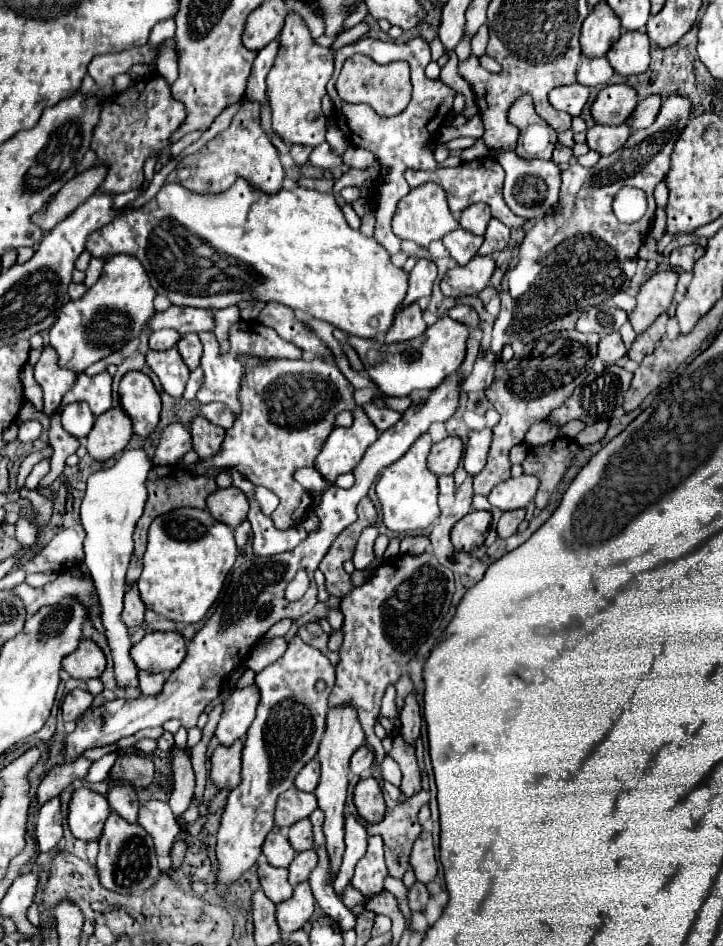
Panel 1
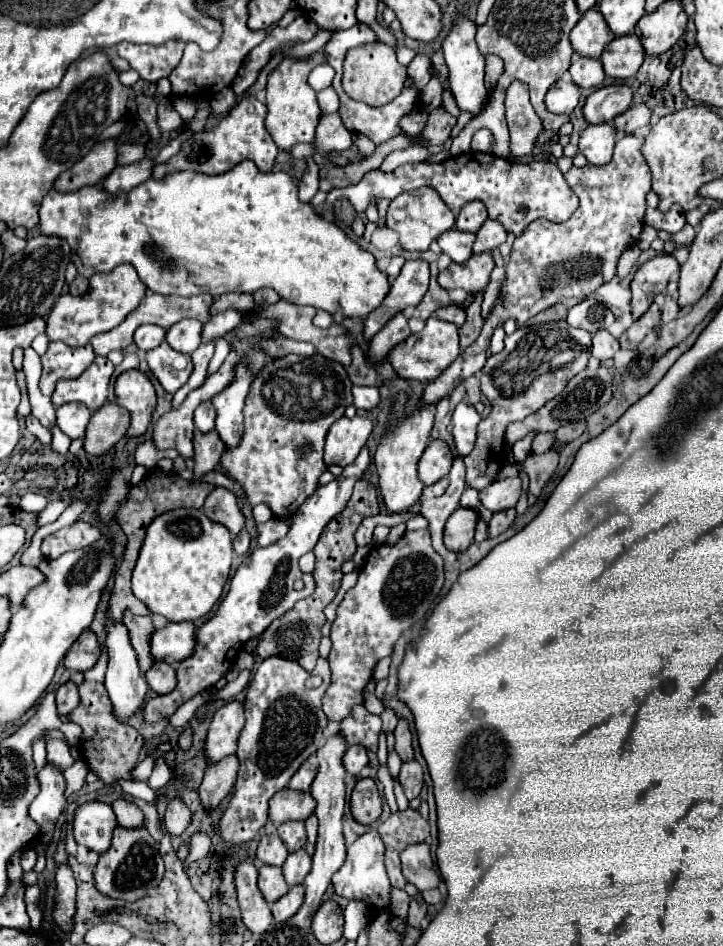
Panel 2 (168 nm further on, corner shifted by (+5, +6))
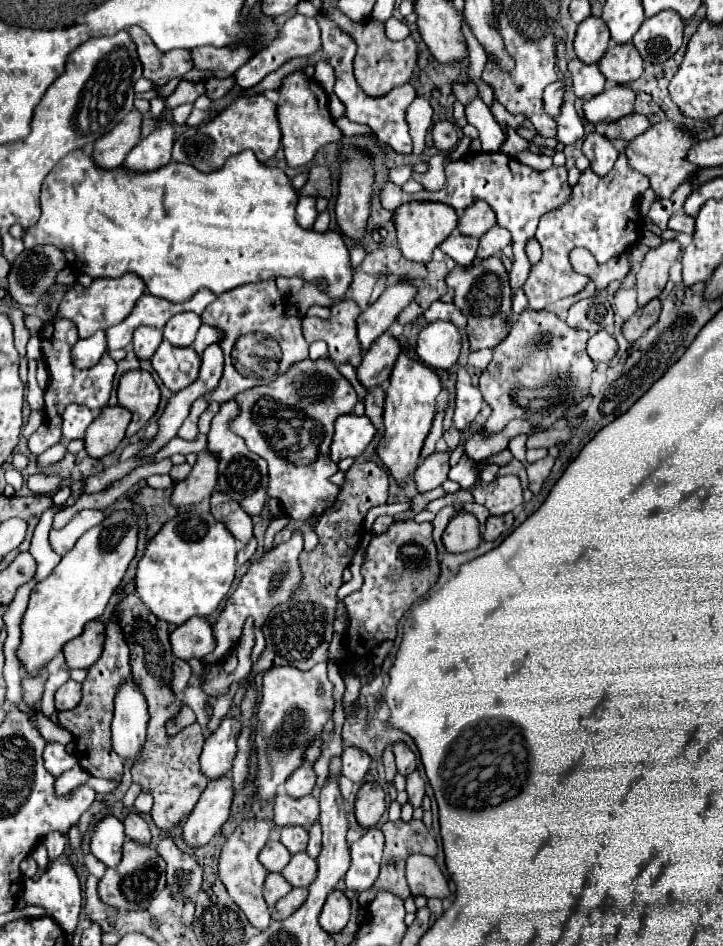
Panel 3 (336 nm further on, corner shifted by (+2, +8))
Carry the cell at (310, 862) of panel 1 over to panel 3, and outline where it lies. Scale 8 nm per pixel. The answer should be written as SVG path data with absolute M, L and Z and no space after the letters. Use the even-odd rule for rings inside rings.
M306 852L294 854L288 866L282 870L282 876L292 884L292 886L308 886L316 878L318 864L314 858L310 858Z

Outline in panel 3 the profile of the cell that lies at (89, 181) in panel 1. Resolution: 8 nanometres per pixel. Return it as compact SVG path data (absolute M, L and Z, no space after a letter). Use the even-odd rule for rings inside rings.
M136 110L124 116L124 120L112 132L96 140L92 160L104 170L120 168L126 154L140 142L140 122L142 114Z

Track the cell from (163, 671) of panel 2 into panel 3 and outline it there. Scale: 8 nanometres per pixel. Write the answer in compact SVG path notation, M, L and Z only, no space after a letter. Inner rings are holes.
M176 658L176 660L174 660L174 666L172 666L172 680L170 680L172 692L182 692L182 690L188 686L190 676L192 676L190 666L188 666L184 660Z

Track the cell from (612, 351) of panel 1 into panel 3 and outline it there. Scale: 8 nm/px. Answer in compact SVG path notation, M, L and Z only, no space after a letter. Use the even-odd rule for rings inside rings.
M600 330L596 332L590 340L588 340L588 356L596 362L608 362L614 358L614 354L618 352L618 342L616 338L606 332L606 330Z

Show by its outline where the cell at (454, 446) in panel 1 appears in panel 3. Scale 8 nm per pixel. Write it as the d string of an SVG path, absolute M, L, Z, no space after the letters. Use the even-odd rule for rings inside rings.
M432 452L414 472L414 482L420 492L434 490L442 486L442 482L448 478L448 452Z

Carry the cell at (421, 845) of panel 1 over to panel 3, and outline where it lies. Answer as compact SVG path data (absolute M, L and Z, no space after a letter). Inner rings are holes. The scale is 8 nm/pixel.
M412 854L406 862L406 880L412 896L426 898L446 898L450 894L448 882L438 868L436 860L426 854Z

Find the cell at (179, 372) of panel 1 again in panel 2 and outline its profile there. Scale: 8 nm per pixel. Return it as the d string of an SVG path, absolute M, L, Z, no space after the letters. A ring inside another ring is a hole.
M167 342L157 346L155 350L147 352L149 370L155 374L159 384L169 392L175 394L187 380L193 370L193 362L187 354L175 352ZM191 364L191 370L189 370Z

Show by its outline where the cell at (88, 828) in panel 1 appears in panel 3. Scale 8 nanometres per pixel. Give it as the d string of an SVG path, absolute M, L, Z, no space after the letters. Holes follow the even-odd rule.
M108 814L90 832L90 852L106 866L116 866L122 856L124 838L126 836L122 822L116 816Z

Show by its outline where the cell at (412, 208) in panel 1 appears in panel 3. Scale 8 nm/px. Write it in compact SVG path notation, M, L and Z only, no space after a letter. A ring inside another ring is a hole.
M408 202L402 208L394 210L394 226L398 232L398 248L408 260L414 262L428 262L432 258L432 250L452 234L458 226L458 214L452 206L440 202Z

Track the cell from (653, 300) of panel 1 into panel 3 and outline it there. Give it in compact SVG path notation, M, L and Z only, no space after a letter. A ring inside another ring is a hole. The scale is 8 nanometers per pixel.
M676 240L662 242L660 248L654 248L642 260L642 268L636 274L636 292L638 292L638 306L646 306L652 298L660 296L666 282L670 266L680 256L680 244Z

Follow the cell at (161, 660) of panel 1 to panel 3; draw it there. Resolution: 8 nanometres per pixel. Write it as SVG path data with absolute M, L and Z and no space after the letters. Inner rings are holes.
M192 618L170 632L170 644L174 656L182 660L200 660L202 656L212 652L216 640L212 636L212 626L206 618Z

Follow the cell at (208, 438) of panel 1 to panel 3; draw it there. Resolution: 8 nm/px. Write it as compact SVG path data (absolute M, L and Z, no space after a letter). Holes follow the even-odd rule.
M210 450L198 452L198 460L190 472L190 476L184 482L174 484L172 492L172 504L184 506L184 504L198 504L204 498L212 494L212 488L218 478L218 458Z

